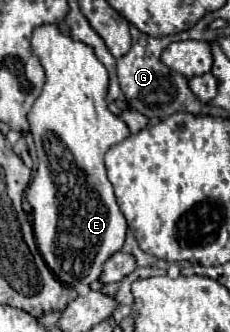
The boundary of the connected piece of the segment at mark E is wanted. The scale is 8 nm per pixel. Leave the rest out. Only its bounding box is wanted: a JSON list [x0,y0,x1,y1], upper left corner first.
[25,25,131,285]

